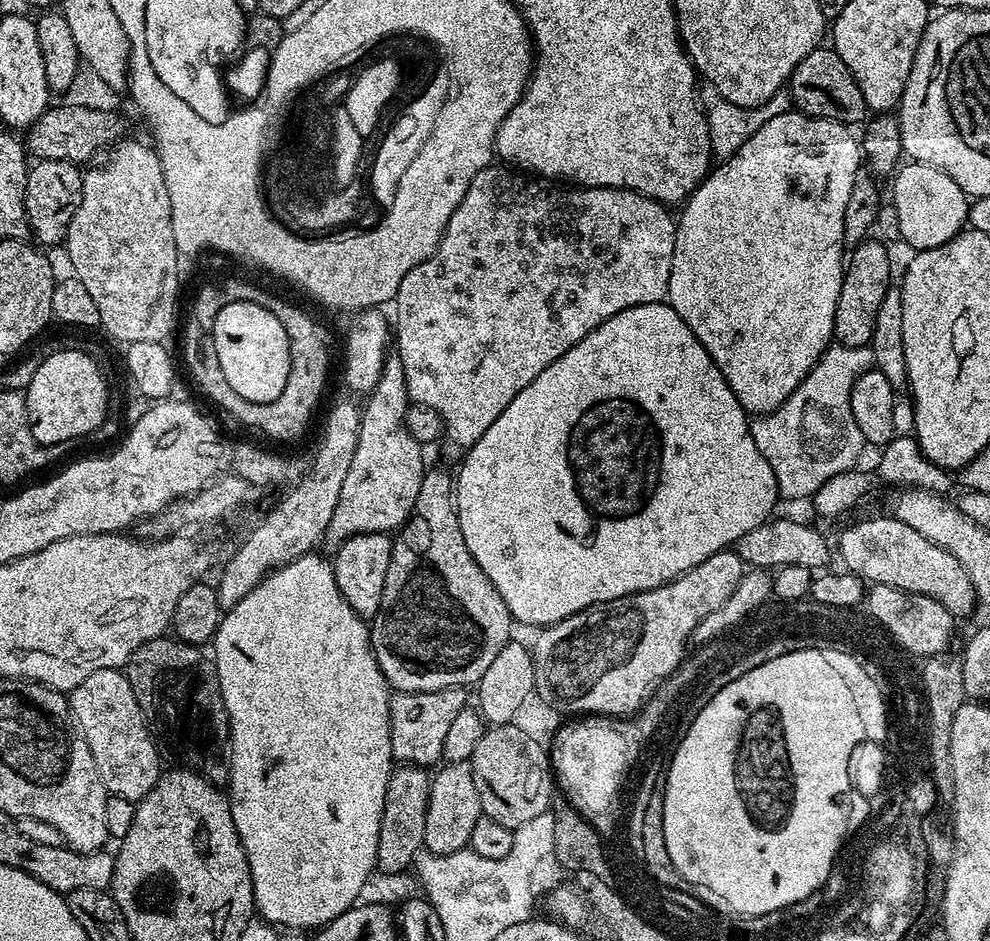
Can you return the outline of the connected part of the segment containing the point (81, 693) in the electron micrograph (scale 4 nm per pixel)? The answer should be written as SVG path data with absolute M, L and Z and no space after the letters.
M118 668L94 670L90 678L67 693L67 698L68 711L94 758L94 766L98 766L104 788L118 798L141 800L158 782L161 753L127 675Z

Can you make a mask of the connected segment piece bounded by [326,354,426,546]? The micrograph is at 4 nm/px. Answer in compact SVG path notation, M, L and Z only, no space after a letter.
M395 354L384 357L382 374L365 400L368 401L362 404L358 446L354 458L350 458L350 470L346 470L338 506L334 506L334 518L330 518L326 533L336 546L358 534L392 534L403 528L414 510L414 502L418 502L418 490L426 471L425 449L404 425L410 401L406 374Z

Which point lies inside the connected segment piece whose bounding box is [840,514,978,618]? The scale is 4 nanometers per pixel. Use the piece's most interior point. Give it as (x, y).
(882, 550)

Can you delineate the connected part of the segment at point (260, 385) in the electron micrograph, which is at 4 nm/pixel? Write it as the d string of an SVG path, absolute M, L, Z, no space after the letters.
M229 299L228 304L218 310L218 318L214 318L210 335L222 374L235 393L250 402L269 404L278 398L278 394L282 394L282 390L286 390L290 374L290 342L282 323L270 314L270 310L254 302Z

